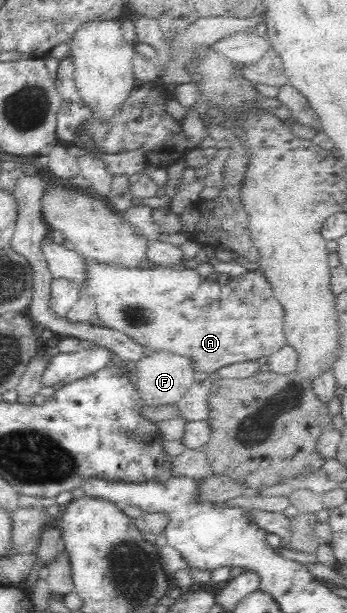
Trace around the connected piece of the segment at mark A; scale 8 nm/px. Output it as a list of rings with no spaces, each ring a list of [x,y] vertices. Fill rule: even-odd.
[[[97,262],[88,263],[86,287],[84,289],[95,298],[96,313],[103,327],[109,327],[112,330],[121,331],[134,339],[142,346],[149,347],[152,351],[170,351],[171,353],[178,353],[191,359],[194,370],[196,372],[211,374],[218,369],[233,365],[234,363],[241,363],[244,361],[255,361],[261,357],[269,357],[276,351],[279,351],[286,344],[286,337],[284,334],[284,309],[283,306],[275,299],[272,292],[272,287],[267,281],[265,274],[260,271],[248,270],[245,275],[238,278],[231,278],[229,282],[221,286],[209,278],[201,278],[194,269],[187,268],[185,264],[177,264],[169,267],[156,266],[155,269],[144,268],[117,268],[109,264],[97,264]]]

